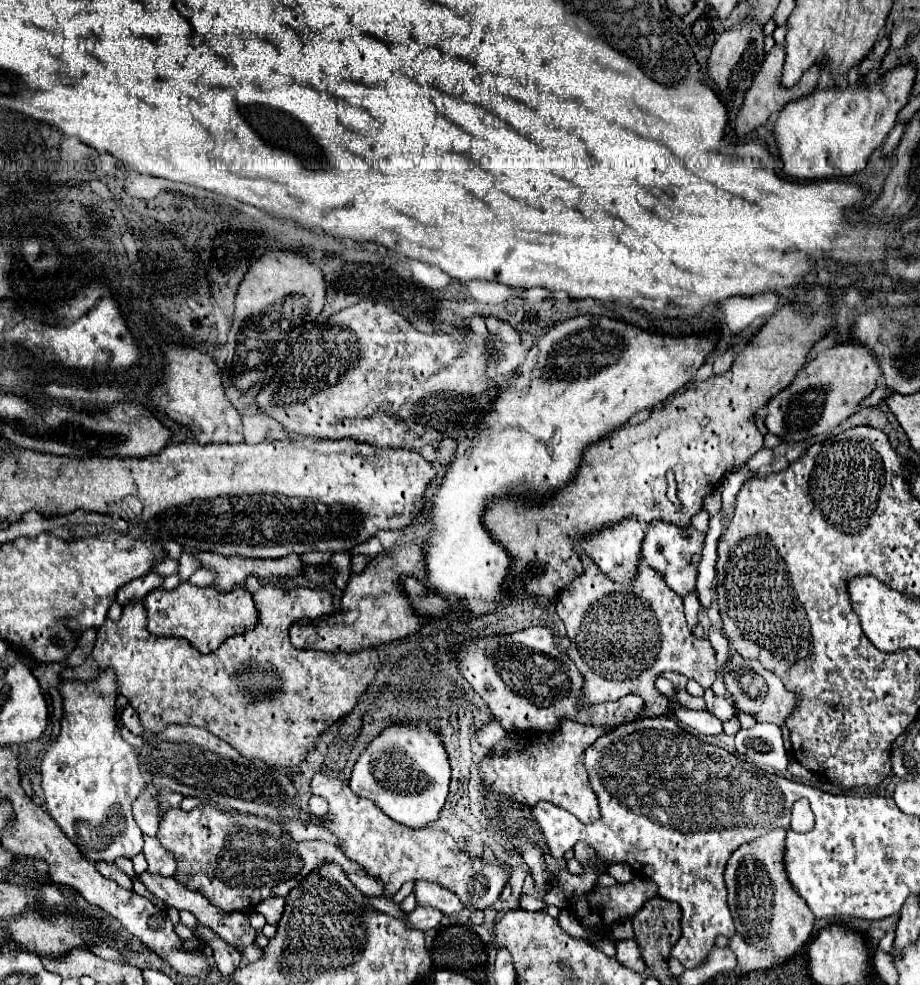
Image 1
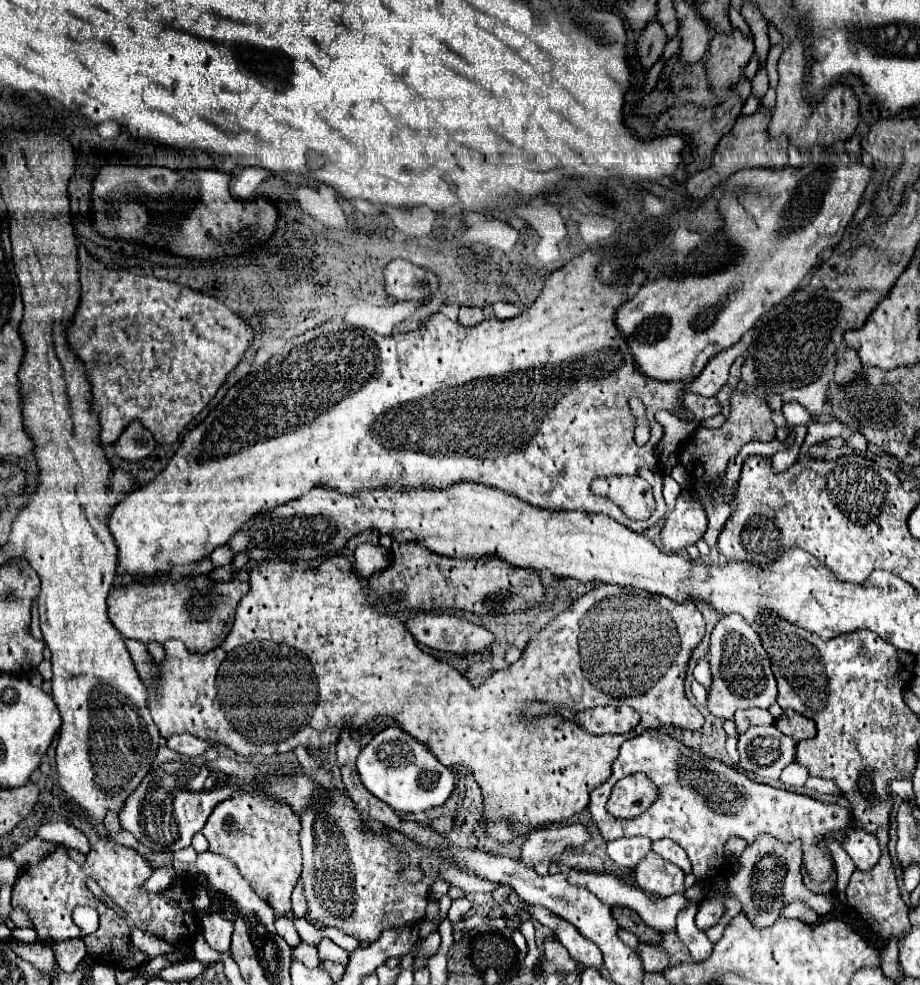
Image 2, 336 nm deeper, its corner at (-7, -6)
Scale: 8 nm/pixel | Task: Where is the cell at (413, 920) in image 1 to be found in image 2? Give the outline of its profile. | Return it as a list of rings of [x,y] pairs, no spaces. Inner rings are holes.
[[[466,898],[454,900],[454,902],[452,902],[452,906],[450,906],[450,912],[448,912],[448,920],[450,920],[452,924],[460,922],[460,920],[466,916],[466,912],[468,912],[470,908],[472,908],[472,904],[470,904]]]

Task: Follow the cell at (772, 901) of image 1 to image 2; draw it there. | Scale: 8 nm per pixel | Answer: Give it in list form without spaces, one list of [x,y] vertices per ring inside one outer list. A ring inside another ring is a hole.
[[[760,836],[752,846],[748,846],[742,856],[734,862],[734,872],[728,880],[730,894],[742,904],[742,912],[756,928],[768,928],[780,918],[780,910],[794,900],[808,902],[816,914],[824,916],[832,910],[832,900],[824,894],[816,894],[806,888],[802,880],[802,850],[800,842],[782,846],[772,836]],[[732,880],[732,882],[730,882]]]

